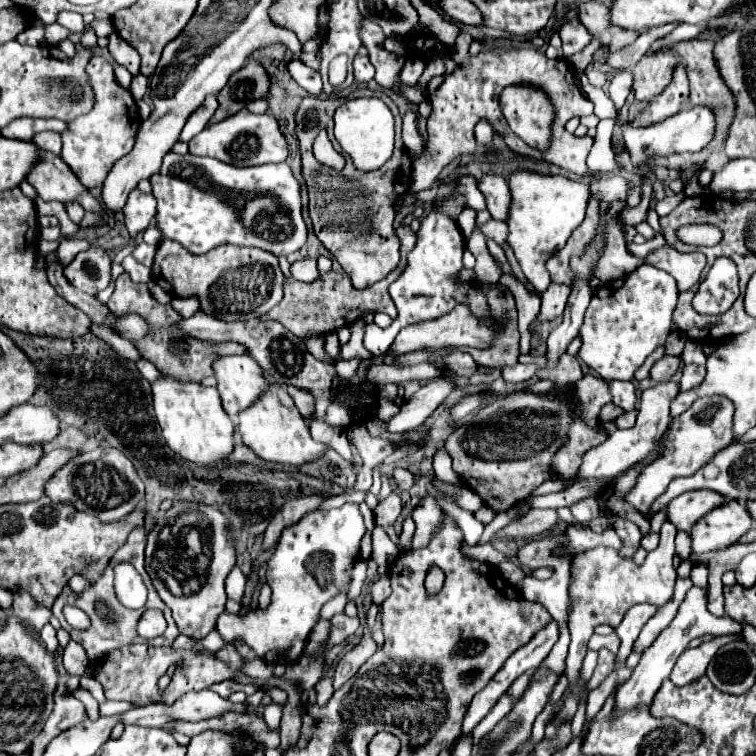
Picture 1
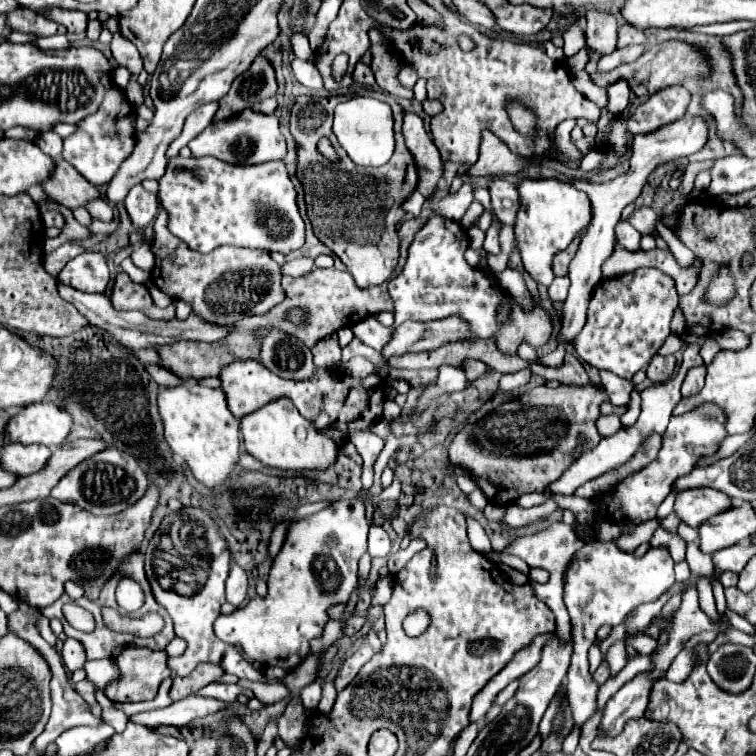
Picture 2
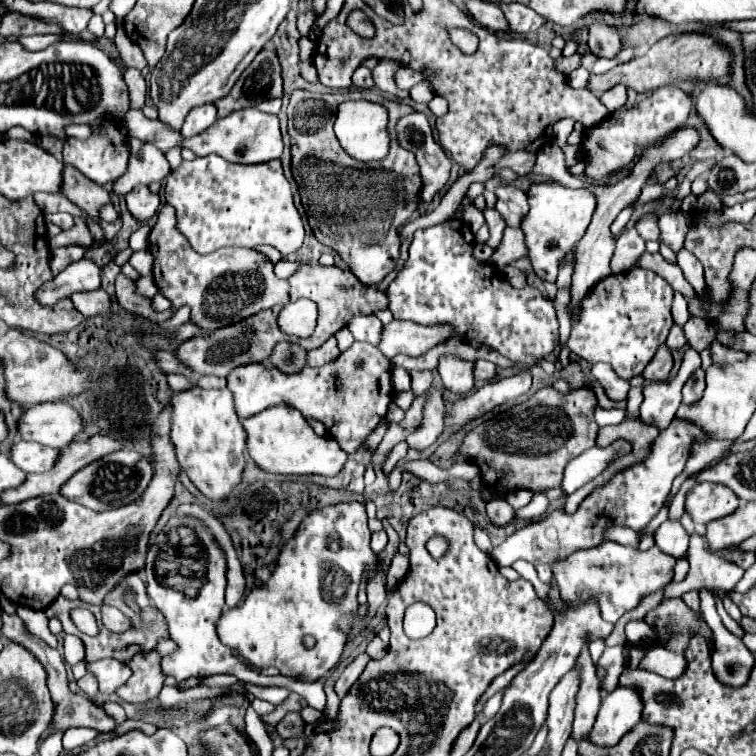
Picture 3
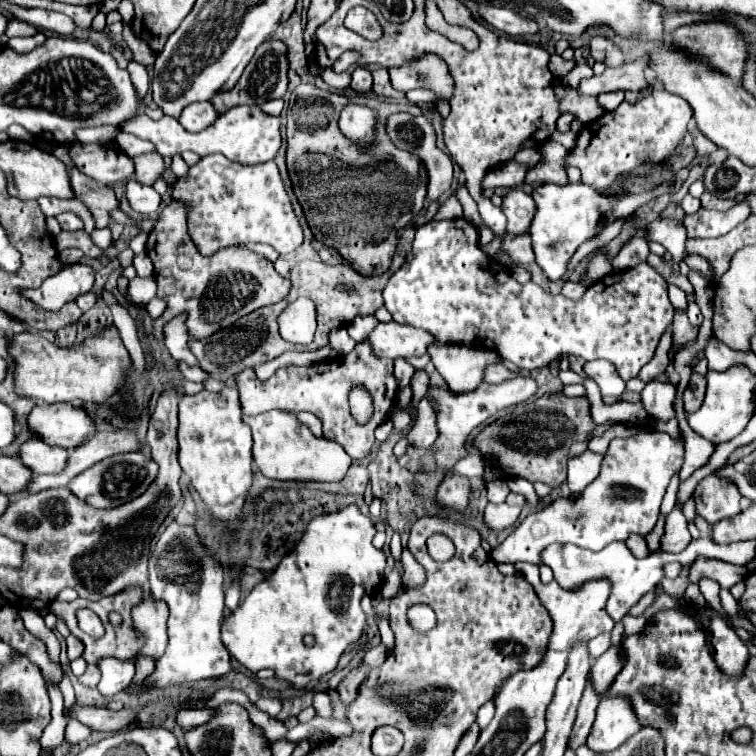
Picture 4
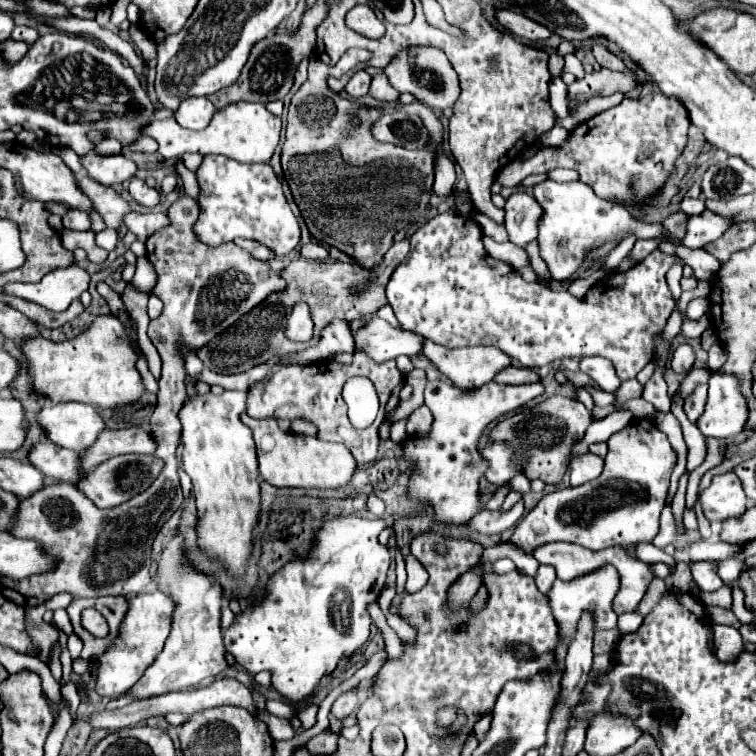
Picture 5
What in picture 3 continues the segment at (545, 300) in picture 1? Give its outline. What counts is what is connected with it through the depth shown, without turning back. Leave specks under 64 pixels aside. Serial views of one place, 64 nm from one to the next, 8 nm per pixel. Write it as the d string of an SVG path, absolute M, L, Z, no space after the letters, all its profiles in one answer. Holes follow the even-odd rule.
M572 258L568 264L564 264L564 266L560 268L560 274L558 274L558 280L556 280L558 288L564 288L564 286L568 286L568 284L570 284L570 278L572 278L572 268L574 268L574 258Z

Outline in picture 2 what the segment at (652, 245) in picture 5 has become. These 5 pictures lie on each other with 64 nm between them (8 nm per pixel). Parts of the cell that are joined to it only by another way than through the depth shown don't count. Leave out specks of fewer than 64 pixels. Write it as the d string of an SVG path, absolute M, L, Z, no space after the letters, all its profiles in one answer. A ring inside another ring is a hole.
M620 222L620 224L616 226L616 240L618 240L618 244L620 244L624 250L628 250L628 252L638 252L638 250L640 250L640 238L642 238L642 234L640 234L636 228L632 228L632 224Z

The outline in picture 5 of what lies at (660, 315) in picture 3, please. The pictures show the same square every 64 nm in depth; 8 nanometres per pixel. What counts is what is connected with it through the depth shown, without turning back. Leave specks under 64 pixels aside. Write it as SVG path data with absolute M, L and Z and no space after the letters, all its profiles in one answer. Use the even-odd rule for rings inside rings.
M442 212L426 222L420 230L416 230L416 234L410 238L410 244L410 254L396 266L386 286L388 302L392 304L394 314L404 328L416 328L418 334L446 348L462 348L474 344L496 346L518 364L534 370L568 356L604 356L614 364L620 380L636 378L636 374L652 358L654 334L666 326L666 320L676 306L676 300L672 298L666 284L666 272L674 262L684 266L680 256L654 250L636 268L624 274L612 274L592 286L582 298L576 298L570 292L554 294L546 286L528 284L510 264L494 260L484 250L482 230L472 216Z

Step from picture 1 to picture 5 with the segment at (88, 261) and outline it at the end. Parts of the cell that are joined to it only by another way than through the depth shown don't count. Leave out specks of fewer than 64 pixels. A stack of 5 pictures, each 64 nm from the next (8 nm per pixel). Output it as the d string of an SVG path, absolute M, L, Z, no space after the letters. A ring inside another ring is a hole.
M72 264L68 268L56 268L48 272L36 284L12 282L4 286L8 296L18 296L30 302L36 302L48 310L62 312L70 306L72 300L78 300L84 290L88 290L90 276L80 266Z

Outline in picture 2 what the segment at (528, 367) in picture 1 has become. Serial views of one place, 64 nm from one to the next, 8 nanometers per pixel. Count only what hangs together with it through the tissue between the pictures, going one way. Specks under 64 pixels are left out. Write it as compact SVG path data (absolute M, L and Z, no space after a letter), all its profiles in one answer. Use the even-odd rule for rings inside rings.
M520 370L520 372L514 372L514 374L504 374L498 382L498 388L502 392L512 392L512 390L520 390L524 388L528 382L530 382L530 370Z

